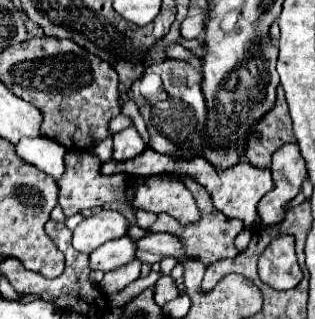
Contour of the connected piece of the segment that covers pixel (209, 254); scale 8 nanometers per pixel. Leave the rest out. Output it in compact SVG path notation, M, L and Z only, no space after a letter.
M192 181L192 185L186 185L194 199L196 199L196 205L202 213L202 219L196 221L196 225L180 225L180 221L176 221L174 217L168 217L168 215L158 215L158 221L150 227L150 231L166 231L166 233L172 233L176 237L180 237L184 243L186 243L186 253L190 259L198 259L202 261L204 265L212 265L216 261L222 261L222 259L232 259L238 255L238 249L234 245L234 239L236 235L244 229L244 223L240 219L230 219L226 217L224 213L220 213L214 205L212 205L212 199L210 199L210 193L198 185L196 181Z

